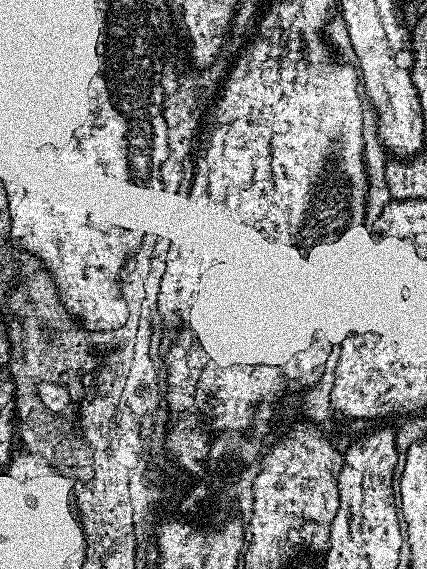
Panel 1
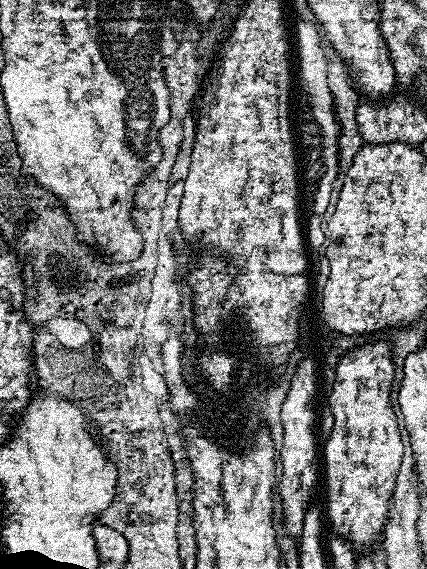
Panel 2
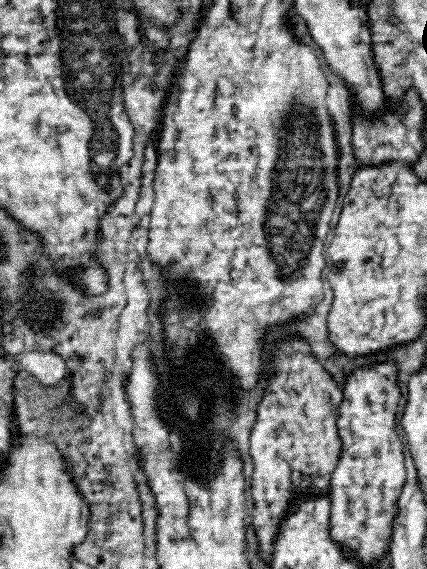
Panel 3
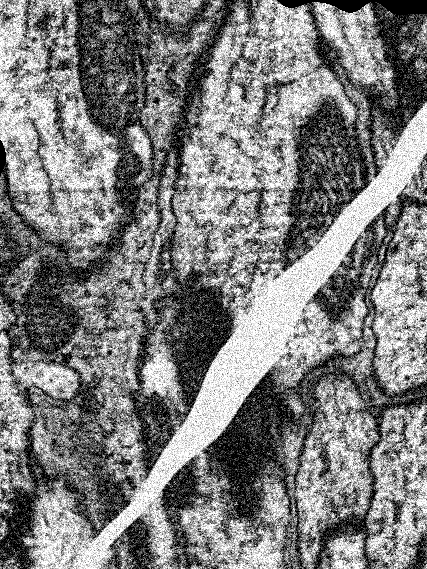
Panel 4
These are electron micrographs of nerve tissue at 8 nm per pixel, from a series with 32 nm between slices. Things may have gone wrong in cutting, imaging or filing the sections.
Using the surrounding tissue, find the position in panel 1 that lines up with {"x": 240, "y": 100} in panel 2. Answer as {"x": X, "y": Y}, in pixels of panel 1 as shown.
{"x": 236, "y": 141}

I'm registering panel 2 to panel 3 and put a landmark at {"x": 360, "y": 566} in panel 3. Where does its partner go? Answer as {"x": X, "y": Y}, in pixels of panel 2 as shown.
{"x": 351, "y": 542}

